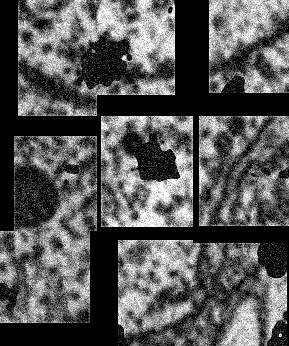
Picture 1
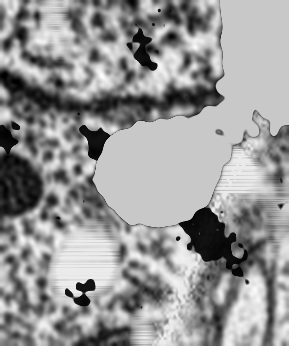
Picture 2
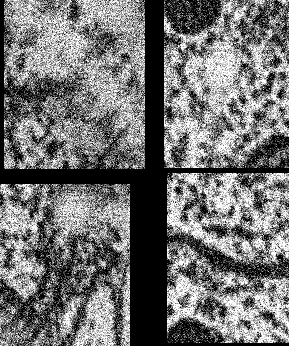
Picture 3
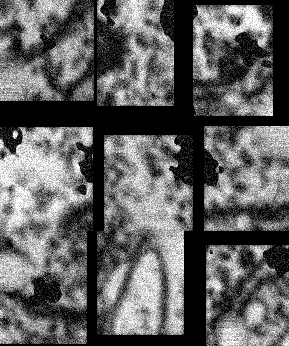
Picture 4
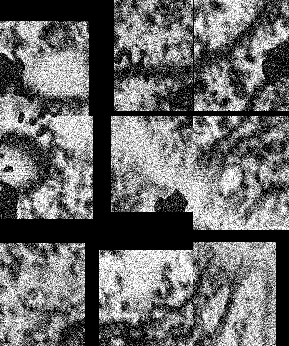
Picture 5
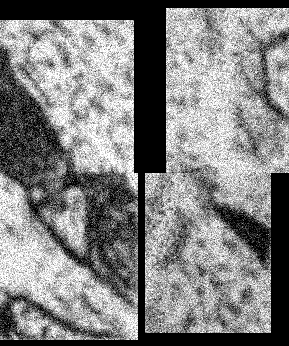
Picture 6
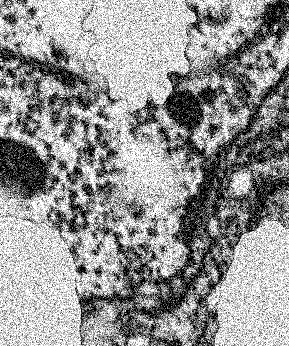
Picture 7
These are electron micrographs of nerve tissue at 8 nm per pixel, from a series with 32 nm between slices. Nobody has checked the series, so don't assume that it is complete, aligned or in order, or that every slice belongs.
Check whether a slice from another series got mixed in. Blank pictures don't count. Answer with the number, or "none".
6

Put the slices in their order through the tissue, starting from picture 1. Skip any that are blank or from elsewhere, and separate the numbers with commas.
1, 2, 3, 4, 5, 7

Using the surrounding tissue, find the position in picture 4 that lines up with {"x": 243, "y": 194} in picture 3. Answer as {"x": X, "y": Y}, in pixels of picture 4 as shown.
{"x": 59, "y": 245}

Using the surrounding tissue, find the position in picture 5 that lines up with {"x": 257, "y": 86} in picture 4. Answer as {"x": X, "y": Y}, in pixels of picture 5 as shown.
{"x": 188, "y": 335}

